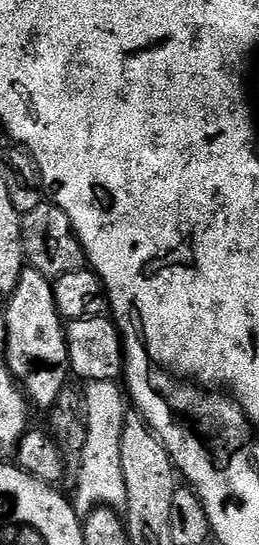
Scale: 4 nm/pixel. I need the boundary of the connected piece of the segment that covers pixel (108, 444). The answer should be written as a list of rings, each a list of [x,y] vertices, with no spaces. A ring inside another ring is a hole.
[[[115,381],[90,382],[85,385],[83,391],[85,424],[87,426],[86,450],[83,451],[83,458],[80,462],[80,474],[77,477],[78,494],[73,497],[73,508],[77,516],[83,518],[95,508],[109,507],[113,510],[123,509],[126,502],[125,474],[121,466],[121,436],[124,420],[128,415],[128,409],[124,406],[126,398],[123,389]]]

